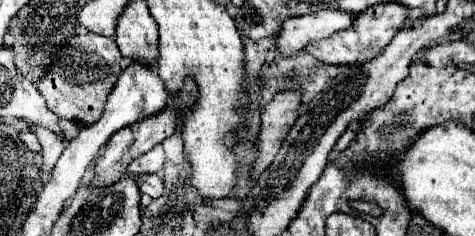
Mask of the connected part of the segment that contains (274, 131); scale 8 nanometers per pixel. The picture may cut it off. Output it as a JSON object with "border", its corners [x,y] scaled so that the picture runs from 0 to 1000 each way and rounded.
{"border":[[[594,386],[552,462],[552,538],[539,606],[539,682],[531,716],[531,750],[547,750],[556,716],[573,691],[585,631],[594,623],[611,538],[627,496],[632,453],[632,386]]]}

